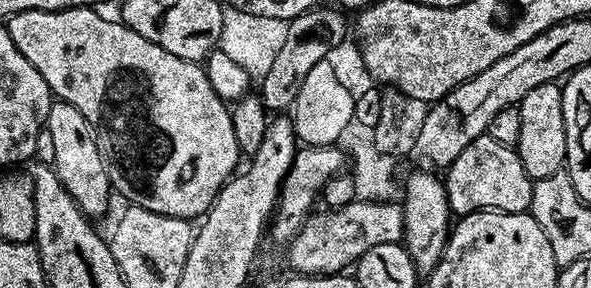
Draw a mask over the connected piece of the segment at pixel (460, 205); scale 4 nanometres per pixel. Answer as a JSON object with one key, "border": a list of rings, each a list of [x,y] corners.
{"border":[[[486,134],[474,140],[459,157],[446,165],[447,201],[456,217],[471,212],[526,212],[531,206],[531,175],[521,166],[515,148],[501,146]]]}

